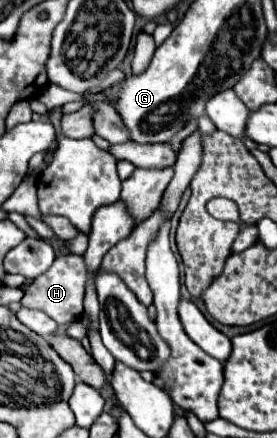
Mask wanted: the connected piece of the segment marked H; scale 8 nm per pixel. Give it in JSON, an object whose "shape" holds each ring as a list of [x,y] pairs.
{"shape":[[[61,254],[61,256],[55,258],[53,266],[45,274],[41,274],[35,280],[27,280],[25,282],[25,288],[23,288],[25,296],[23,296],[21,304],[25,308],[33,308],[33,310],[45,312],[57,324],[71,324],[73,320],[77,320],[81,316],[87,276],[89,276],[89,270],[87,270],[87,264],[85,264],[85,256]]]}

